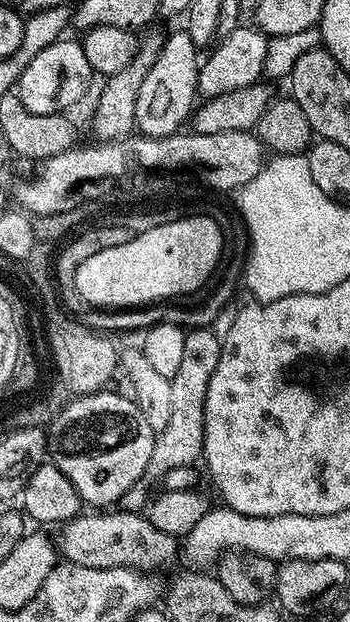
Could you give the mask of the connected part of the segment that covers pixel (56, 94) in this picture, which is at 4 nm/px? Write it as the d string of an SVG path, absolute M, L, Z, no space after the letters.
M62 38L43 48L25 68L17 83L17 93L23 106L33 114L53 114L68 111L89 90L95 80L93 67L83 53L80 41Z

